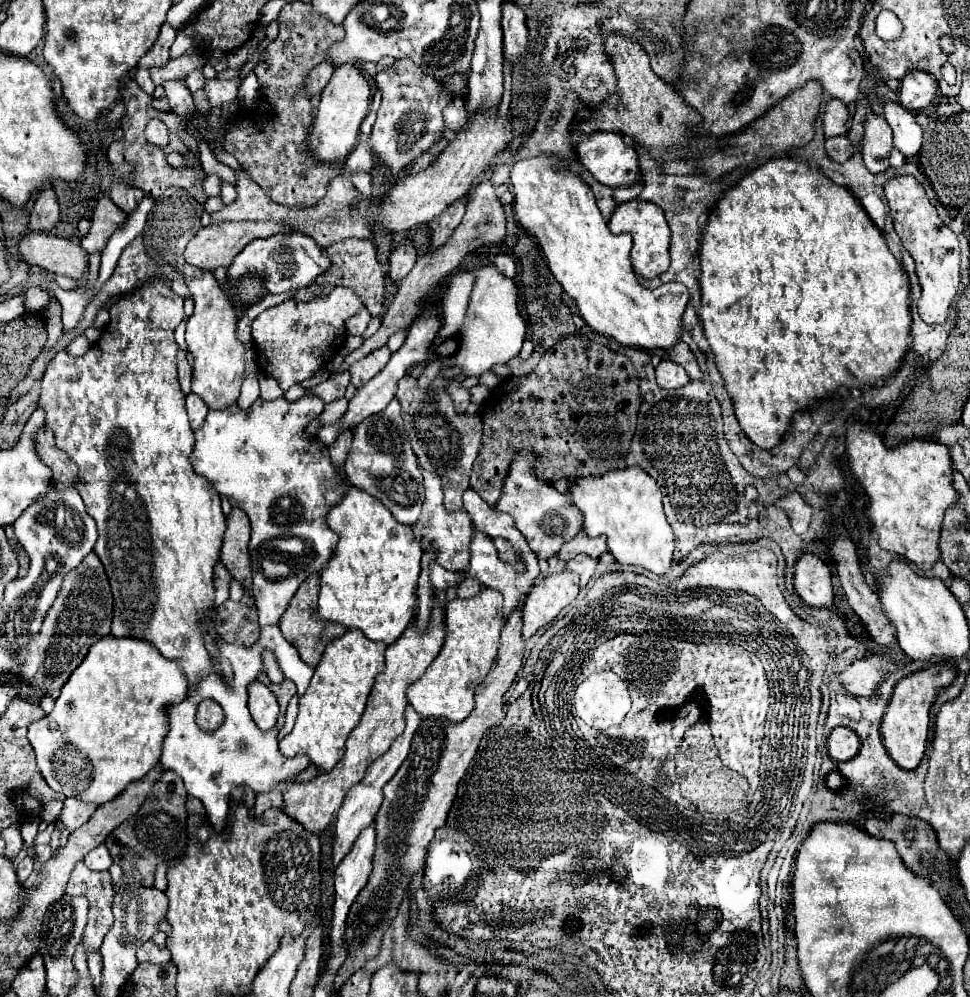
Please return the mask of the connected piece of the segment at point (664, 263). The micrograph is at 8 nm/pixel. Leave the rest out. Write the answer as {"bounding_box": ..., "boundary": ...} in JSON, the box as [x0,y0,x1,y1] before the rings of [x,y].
{"bounding_box":[608,199,670,279],"boundary":[[[632,199],[626,203],[620,203],[614,213],[612,219],[608,223],[612,233],[630,233],[634,247],[632,247],[632,265],[634,271],[644,277],[644,279],[652,279],[656,275],[662,275],[668,267],[670,267],[670,255],[668,255],[668,245],[670,245],[670,229],[666,225],[666,217],[662,213],[662,209],[654,203],[648,201],[640,201],[640,199]]]}

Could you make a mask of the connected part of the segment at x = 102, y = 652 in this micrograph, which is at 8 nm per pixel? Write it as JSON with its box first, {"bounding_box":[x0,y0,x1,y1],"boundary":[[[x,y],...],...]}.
{"bounding_box":[28,637,188,805],"boundary":[[[104,637],[94,643],[88,657],[74,669],[56,699],[54,711],[28,729],[28,739],[36,751],[38,769],[50,787],[58,787],[66,797],[80,797],[96,805],[118,797],[128,783],[142,779],[160,759],[164,733],[168,733],[168,705],[178,705],[186,697],[188,681],[176,661],[162,657],[148,641],[128,637]]]}

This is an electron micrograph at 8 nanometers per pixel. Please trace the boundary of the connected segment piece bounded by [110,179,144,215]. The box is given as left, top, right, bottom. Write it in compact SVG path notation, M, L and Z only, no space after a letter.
M116 179L112 181L110 199L112 199L126 215L130 215L130 213L136 209L136 205L142 201L142 197L144 197L144 195L140 193L140 189L132 189L132 187L116 181Z

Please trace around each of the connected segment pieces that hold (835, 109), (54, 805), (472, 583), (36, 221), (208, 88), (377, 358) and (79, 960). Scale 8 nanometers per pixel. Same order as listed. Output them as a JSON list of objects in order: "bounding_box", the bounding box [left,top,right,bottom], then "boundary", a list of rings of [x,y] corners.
[{"bounding_box":[824,99,848,137],"boundary":[[[830,99],[824,107],[824,135],[826,137],[838,137],[846,133],[846,119],[848,119],[848,109],[842,101]]]},{"bounding_box":[39,801,63,823],"boundary":[[[52,801],[42,806],[39,816],[48,823],[53,823],[58,820],[63,809],[63,802]]]},{"bounding_box":[456,579,480,599],"boundary":[[[464,579],[464,581],[458,585],[458,589],[456,589],[456,597],[460,597],[460,599],[470,599],[470,597],[474,597],[478,591],[480,591],[480,583],[478,583],[476,579]]]},{"bounding_box":[30,189,60,233],"boundary":[[[44,189],[36,203],[34,203],[34,209],[30,213],[30,231],[42,231],[42,233],[50,233],[50,229],[56,227],[60,219],[60,209],[58,209],[58,201],[56,201],[56,195],[54,195],[54,189]]]},{"bounding_box":[204,77,240,107],"boundary":[[[240,77],[230,79],[230,81],[218,81],[218,79],[210,79],[204,85],[204,91],[208,93],[208,101],[212,107],[218,107],[222,103],[228,103],[232,99],[238,97],[238,83]]]},{"bounding_box":[350,347,390,389],"boundary":[[[382,347],[382,349],[376,349],[374,353],[366,355],[364,359],[360,359],[358,363],[354,363],[350,367],[350,375],[352,375],[352,385],[356,389],[360,389],[360,385],[366,385],[366,381],[370,381],[372,377],[376,377],[382,367],[388,363],[390,359],[390,349],[388,347]]]},{"bounding_box":[73,942,89,978],"boundary":[[[82,942],[76,947],[73,964],[80,978],[85,978],[88,975],[89,970],[87,967],[86,954],[84,953],[84,944]]]}]

